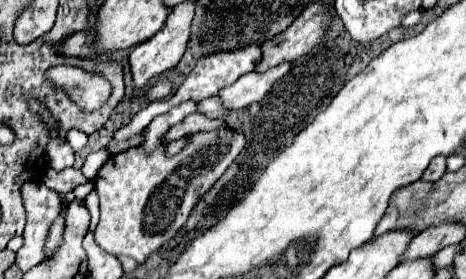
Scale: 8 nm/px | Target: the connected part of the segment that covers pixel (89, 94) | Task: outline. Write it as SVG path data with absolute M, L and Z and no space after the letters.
M59 65L47 70L47 76L57 86L65 88L69 98L87 112L97 110L111 94L111 86L107 84L107 80L97 74L91 76L81 68Z

